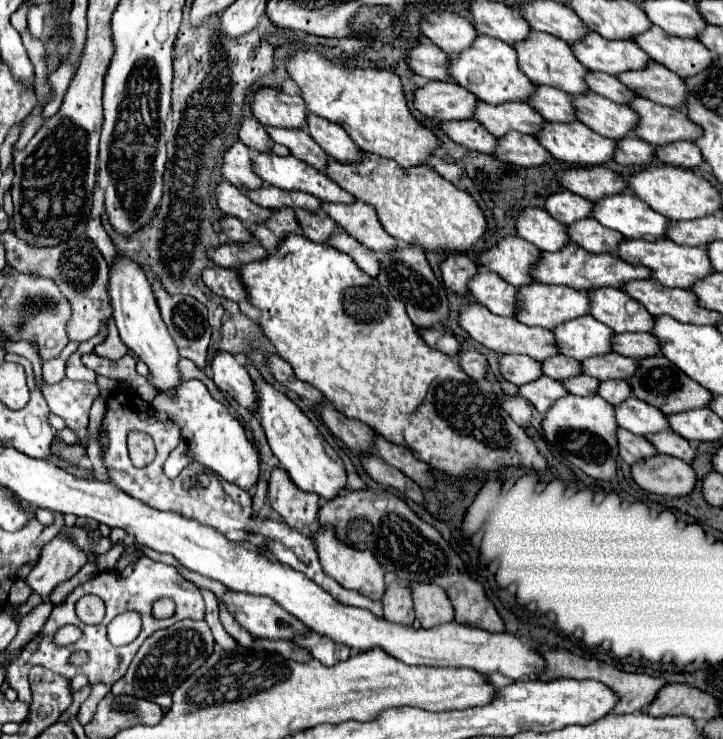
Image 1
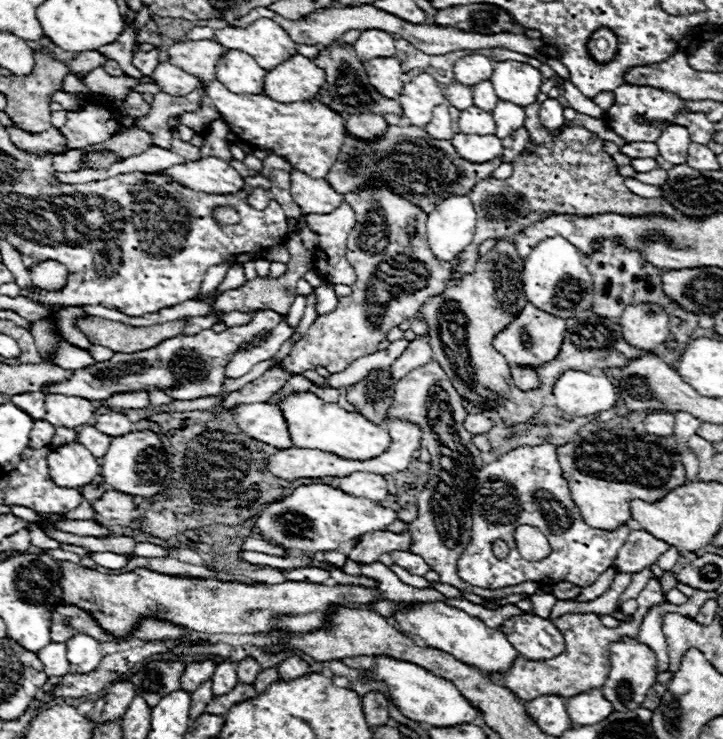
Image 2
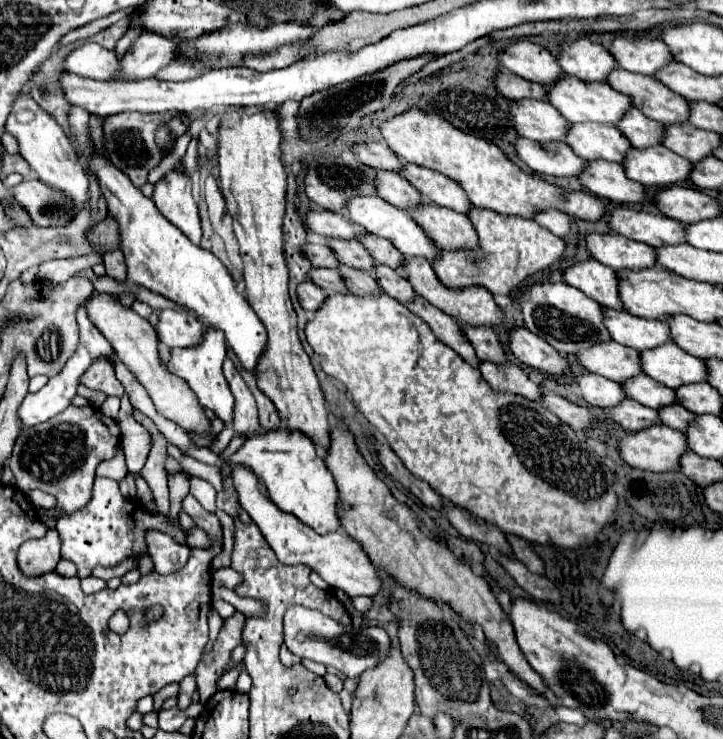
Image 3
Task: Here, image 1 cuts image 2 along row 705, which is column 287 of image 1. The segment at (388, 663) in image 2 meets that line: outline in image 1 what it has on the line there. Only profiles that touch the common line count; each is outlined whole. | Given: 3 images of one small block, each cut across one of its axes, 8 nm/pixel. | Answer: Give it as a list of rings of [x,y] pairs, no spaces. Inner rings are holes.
[[[254,376],[254,388],[256,388],[256,414],[266,430],[268,444],[274,456],[280,460],[280,466],[290,474],[292,482],[304,492],[316,492],[324,500],[338,496],[346,486],[346,472],[340,456],[322,438],[322,434],[310,422],[310,418],[284,392],[276,390],[262,376]]]

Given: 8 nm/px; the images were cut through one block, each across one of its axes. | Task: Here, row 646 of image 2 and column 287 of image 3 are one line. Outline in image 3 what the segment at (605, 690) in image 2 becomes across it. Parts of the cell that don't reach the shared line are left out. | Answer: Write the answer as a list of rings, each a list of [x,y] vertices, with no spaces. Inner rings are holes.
[[[292,606],[284,614],[284,644],[292,654],[300,658],[308,658],[324,666],[334,666],[344,676],[358,678],[364,670],[374,668],[384,656],[388,656],[390,638],[378,626],[342,626],[318,610]]]

